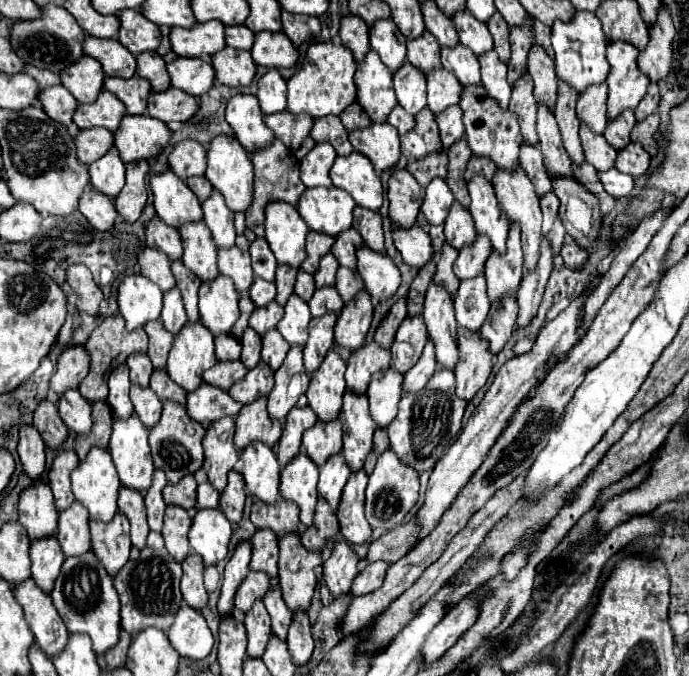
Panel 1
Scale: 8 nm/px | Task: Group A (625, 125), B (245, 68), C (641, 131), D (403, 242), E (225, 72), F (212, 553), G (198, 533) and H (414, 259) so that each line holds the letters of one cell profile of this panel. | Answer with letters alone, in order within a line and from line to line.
A
B E
C
D H
F G

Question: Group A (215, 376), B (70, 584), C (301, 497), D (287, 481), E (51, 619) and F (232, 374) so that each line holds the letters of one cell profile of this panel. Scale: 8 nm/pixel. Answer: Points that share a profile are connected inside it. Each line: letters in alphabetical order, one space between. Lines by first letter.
A F
B
C D
E

